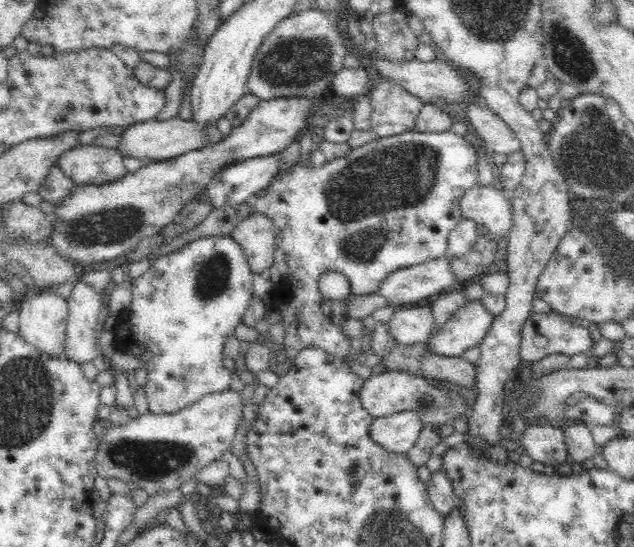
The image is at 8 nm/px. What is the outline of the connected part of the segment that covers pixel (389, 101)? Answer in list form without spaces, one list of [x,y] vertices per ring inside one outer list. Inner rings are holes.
[[[371,71],[371,89],[367,96],[371,100],[370,129],[378,137],[389,137],[413,130],[417,116],[424,103],[419,97],[380,77]]]

